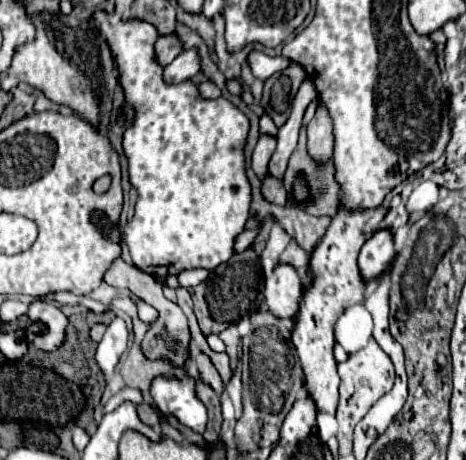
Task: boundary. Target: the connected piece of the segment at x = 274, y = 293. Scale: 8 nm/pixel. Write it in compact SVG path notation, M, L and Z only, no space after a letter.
M278 264L272 276L264 282L262 293L268 310L278 318L290 318L298 312L302 298L302 284L298 270L290 264Z

